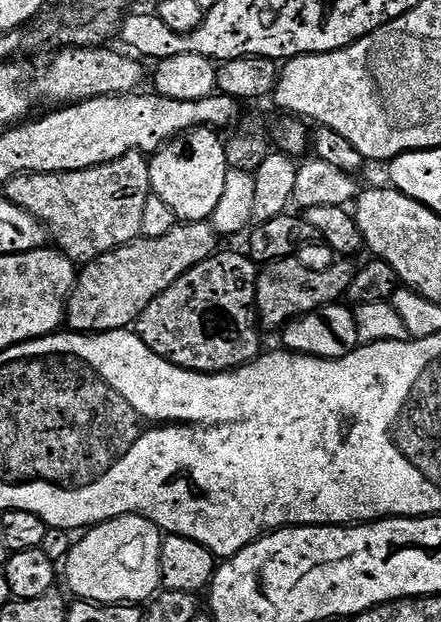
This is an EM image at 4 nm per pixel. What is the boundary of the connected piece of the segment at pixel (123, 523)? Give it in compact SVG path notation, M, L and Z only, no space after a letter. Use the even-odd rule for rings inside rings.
M124 514L110 522L86 529L81 538L69 550L63 566L63 582L77 593L82 602L96 602L102 606L118 604L145 604L162 589L161 584L161 539L163 532L151 520L138 514Z

